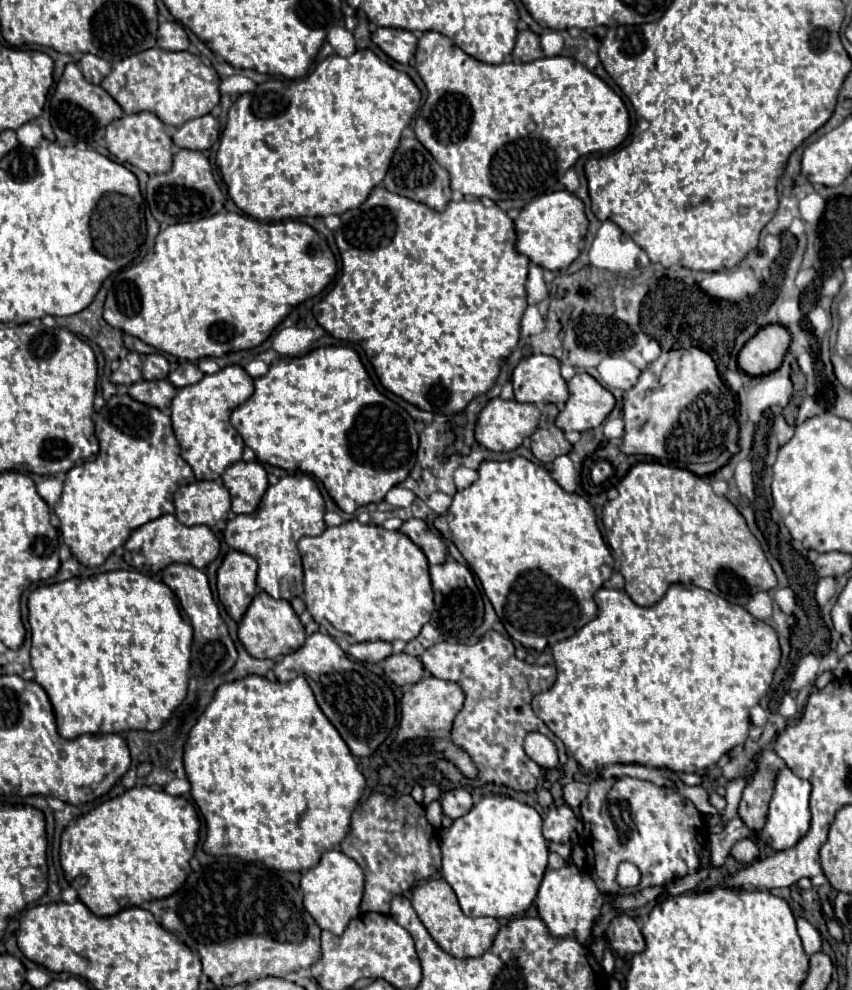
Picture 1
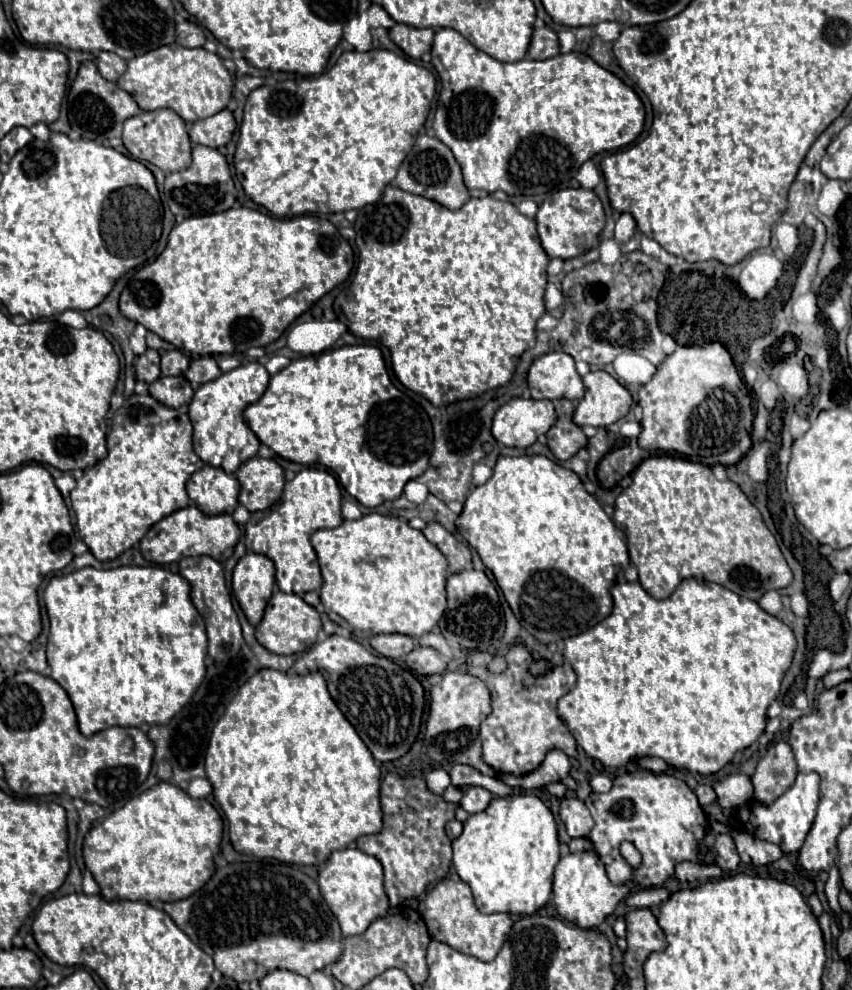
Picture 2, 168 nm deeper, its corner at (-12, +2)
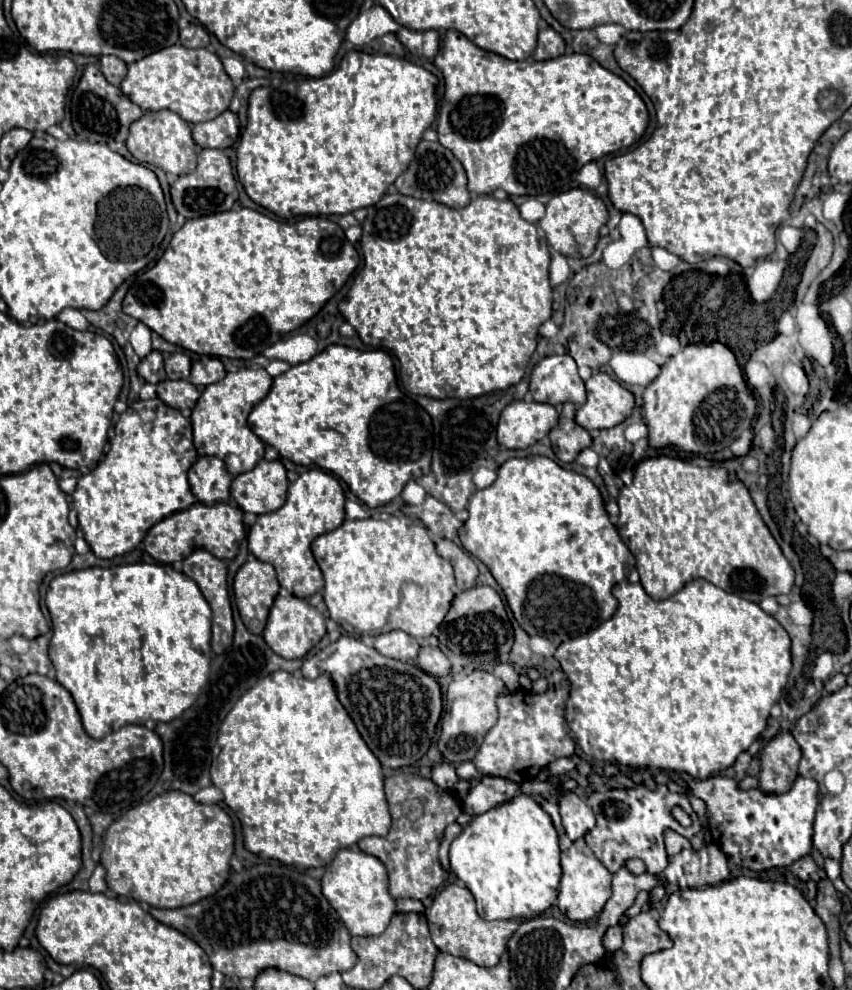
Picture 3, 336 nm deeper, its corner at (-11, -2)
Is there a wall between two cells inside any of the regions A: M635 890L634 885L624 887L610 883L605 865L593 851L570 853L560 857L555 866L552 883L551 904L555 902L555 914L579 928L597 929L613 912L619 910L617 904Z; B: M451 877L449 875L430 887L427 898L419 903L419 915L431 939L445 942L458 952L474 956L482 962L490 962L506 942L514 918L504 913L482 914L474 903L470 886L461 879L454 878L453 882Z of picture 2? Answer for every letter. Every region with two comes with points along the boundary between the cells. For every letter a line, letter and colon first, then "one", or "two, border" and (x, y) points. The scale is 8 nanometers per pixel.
A: one
B: one

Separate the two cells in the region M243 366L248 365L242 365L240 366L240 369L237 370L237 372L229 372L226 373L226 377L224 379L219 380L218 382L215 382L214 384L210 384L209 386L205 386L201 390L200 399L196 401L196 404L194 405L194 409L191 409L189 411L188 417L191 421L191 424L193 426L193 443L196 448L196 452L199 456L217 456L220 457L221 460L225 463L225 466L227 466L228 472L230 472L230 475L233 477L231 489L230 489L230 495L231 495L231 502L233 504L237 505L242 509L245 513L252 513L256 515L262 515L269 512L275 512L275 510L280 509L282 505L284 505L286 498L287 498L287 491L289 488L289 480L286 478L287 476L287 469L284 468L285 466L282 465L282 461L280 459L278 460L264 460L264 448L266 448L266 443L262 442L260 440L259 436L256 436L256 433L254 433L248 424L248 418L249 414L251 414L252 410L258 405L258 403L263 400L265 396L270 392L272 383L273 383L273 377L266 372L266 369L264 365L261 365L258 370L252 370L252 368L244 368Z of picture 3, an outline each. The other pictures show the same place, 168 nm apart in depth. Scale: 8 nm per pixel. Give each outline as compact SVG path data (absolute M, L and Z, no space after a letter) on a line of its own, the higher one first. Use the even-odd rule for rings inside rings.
M242 365L237 372L226 373L224 379L202 388L200 399L188 414L198 455L220 457L232 477L253 470L264 459L264 448L267 446L250 429L248 418L256 405L270 392L273 377L266 372L264 365L258 370L243 366L248 365Z
M260 460L253 470L233 477L231 502L245 513L262 515L284 505L289 488L287 469L278 460Z

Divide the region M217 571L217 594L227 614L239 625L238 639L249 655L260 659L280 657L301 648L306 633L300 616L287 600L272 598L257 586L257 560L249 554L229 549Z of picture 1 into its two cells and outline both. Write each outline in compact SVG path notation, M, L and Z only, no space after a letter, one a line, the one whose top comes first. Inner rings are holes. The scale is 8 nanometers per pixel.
M229 549L217 571L217 594L227 614L241 622L247 607L258 593L257 560L249 554Z
M259 590L238 623L238 639L254 658L278 660L305 643L305 628L299 618L289 601L272 598L265 591Z

